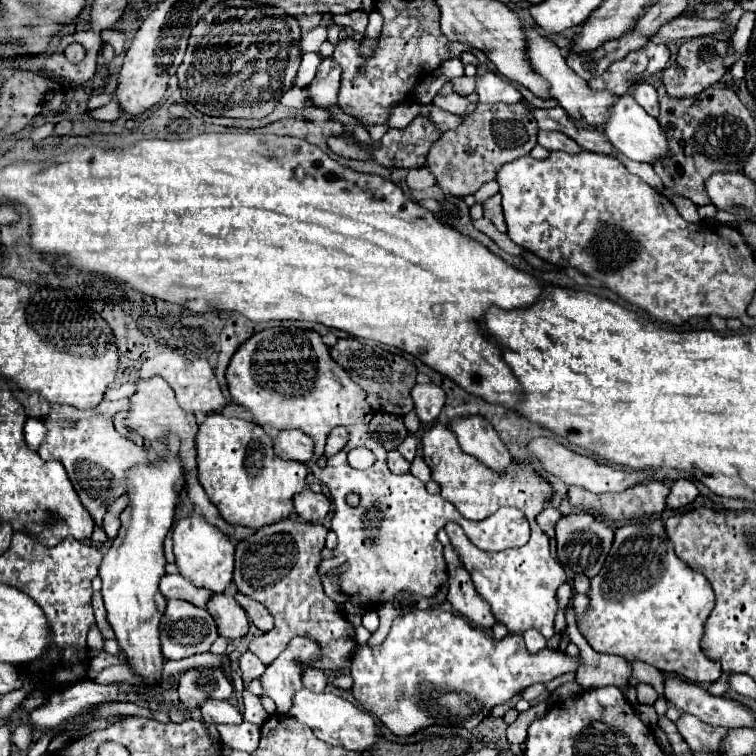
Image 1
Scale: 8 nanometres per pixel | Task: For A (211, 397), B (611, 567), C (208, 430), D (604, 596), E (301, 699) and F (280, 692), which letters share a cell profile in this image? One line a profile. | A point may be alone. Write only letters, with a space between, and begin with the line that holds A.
A
B D
C
E
F

